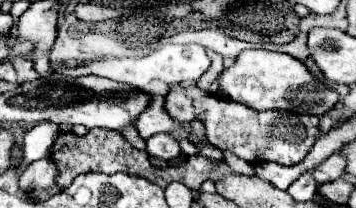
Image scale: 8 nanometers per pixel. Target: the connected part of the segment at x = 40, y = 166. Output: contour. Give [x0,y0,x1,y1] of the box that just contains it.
[19,155,57,191]

